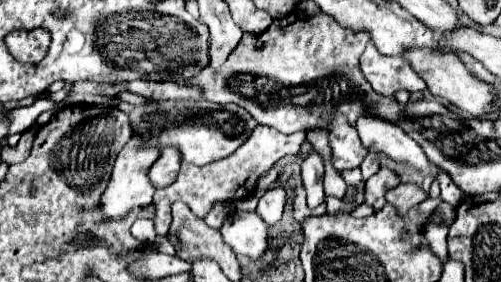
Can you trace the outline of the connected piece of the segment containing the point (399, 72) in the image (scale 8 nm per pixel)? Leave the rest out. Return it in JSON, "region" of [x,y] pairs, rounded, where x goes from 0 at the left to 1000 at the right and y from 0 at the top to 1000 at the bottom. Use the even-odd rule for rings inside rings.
{"region":[[[733,152],[717,230],[729,280],[752,330],[780,344],[796,316],[812,316],[820,330],[848,316],[844,280],[812,223],[804,223],[804,202],[760,195],[745,152]]]}

